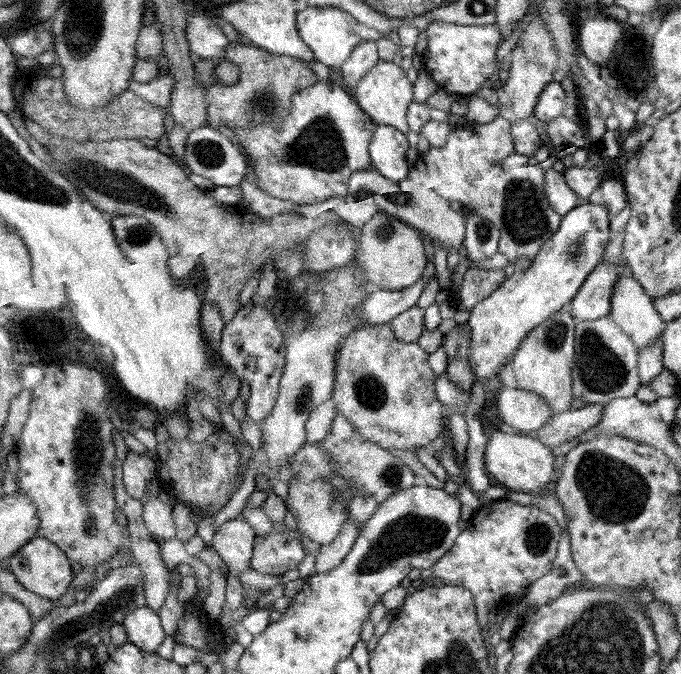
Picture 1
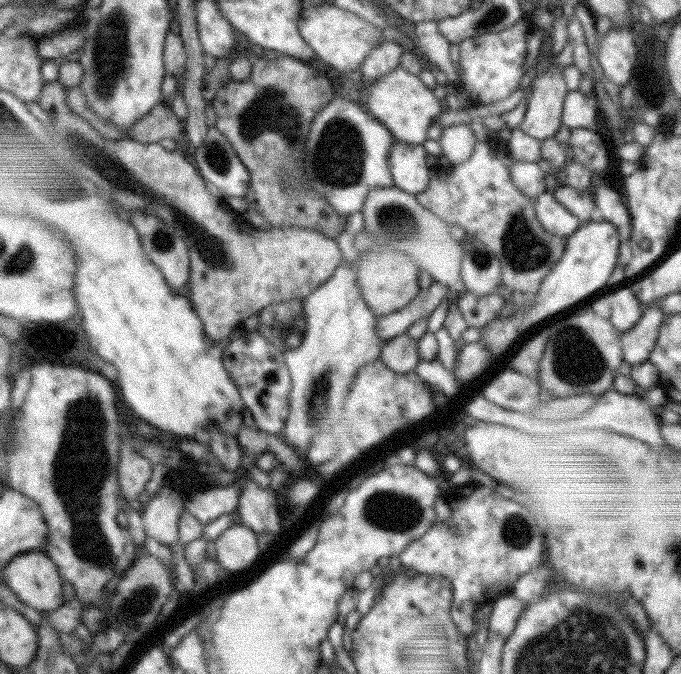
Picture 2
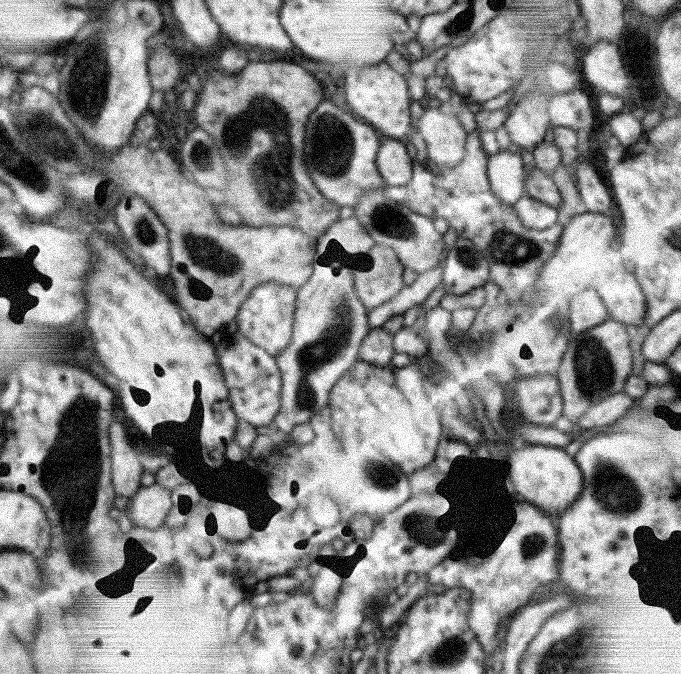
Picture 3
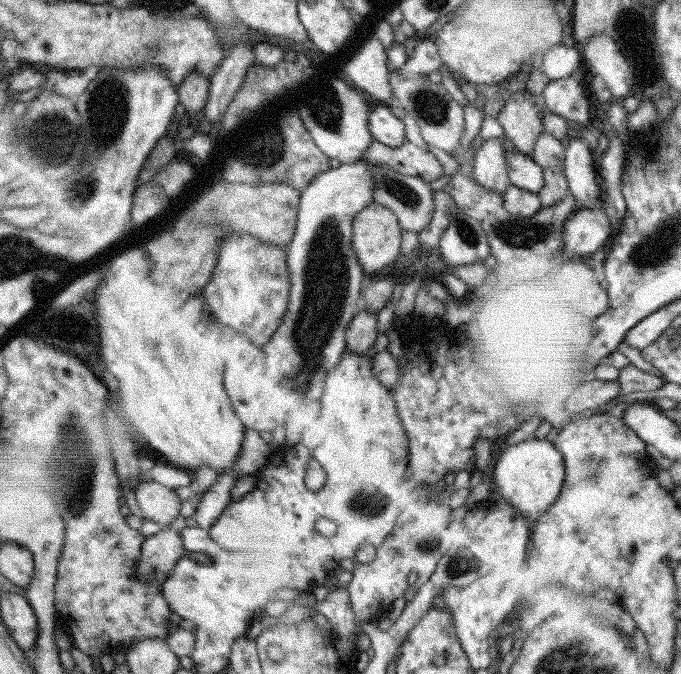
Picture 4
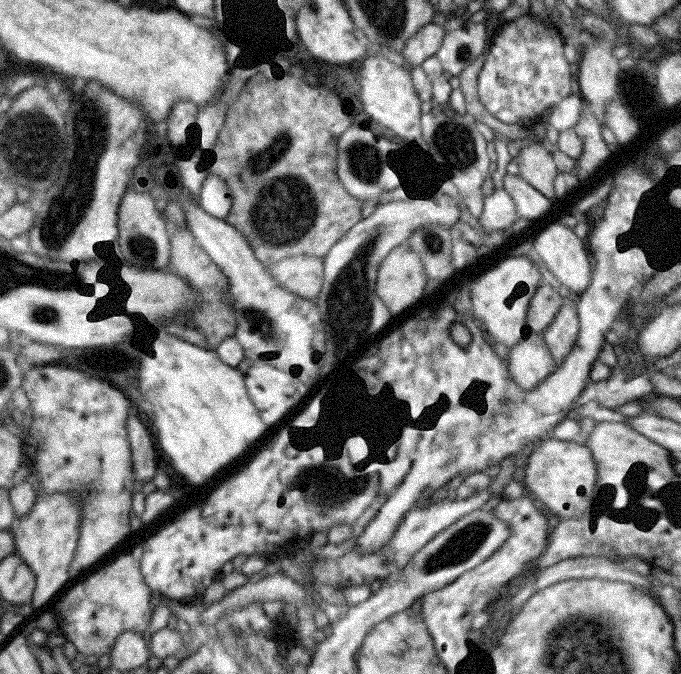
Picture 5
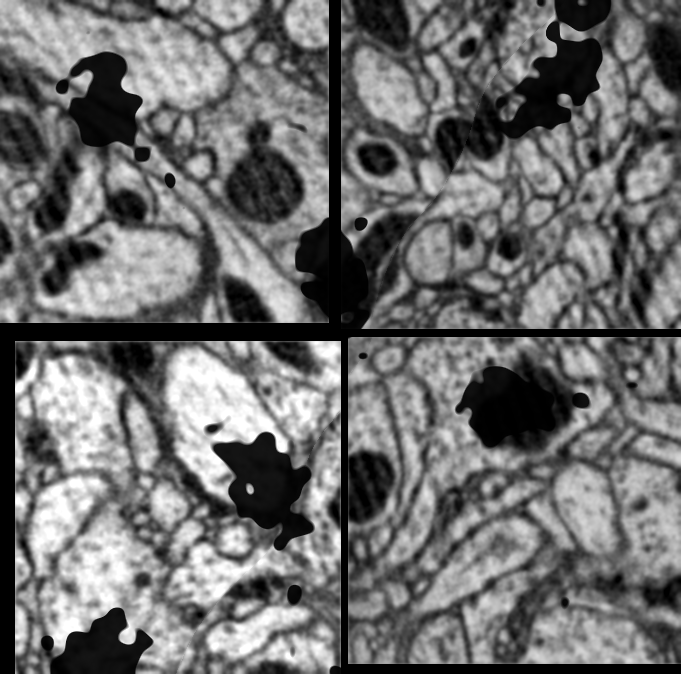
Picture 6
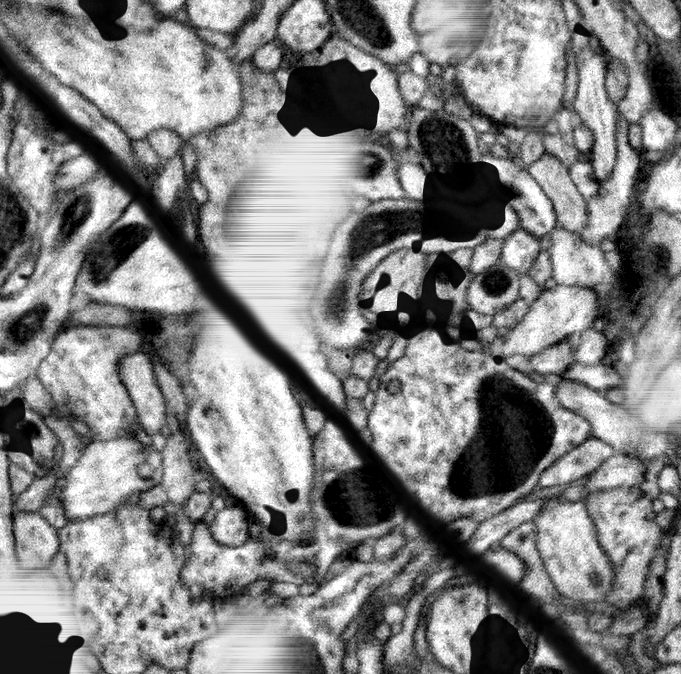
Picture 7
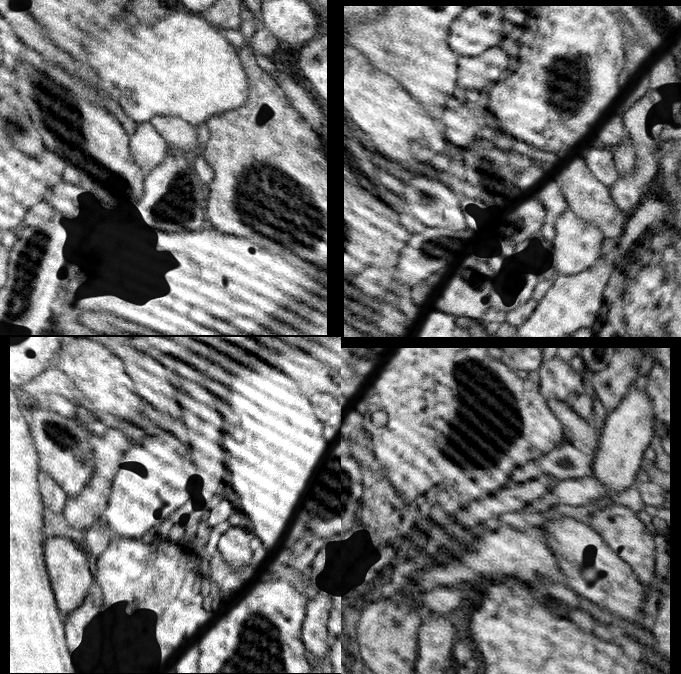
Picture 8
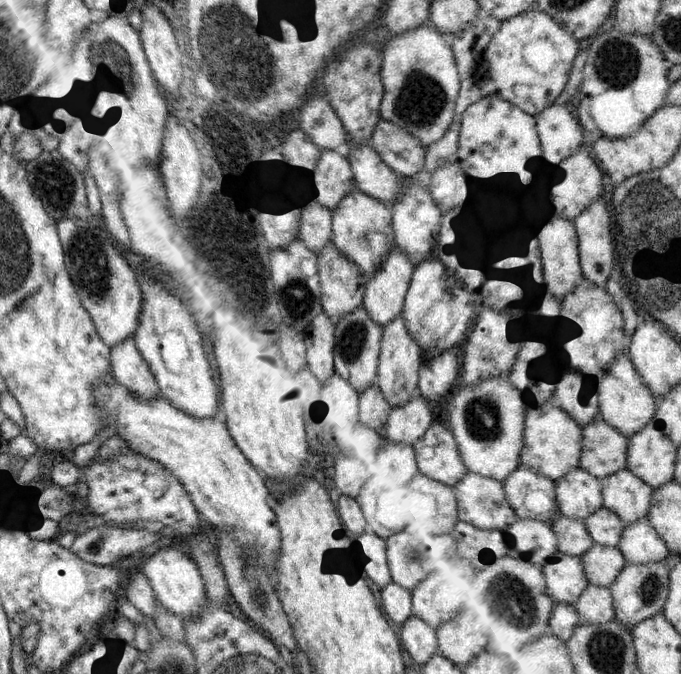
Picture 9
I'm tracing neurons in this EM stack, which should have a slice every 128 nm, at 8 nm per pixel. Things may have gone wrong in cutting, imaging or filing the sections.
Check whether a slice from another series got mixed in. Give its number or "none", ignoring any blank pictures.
9

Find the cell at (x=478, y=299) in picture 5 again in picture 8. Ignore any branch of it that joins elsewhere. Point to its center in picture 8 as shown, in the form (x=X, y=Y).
(x=569, y=303)

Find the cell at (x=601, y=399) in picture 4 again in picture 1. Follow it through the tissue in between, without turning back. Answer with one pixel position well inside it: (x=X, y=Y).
(x=559, y=429)

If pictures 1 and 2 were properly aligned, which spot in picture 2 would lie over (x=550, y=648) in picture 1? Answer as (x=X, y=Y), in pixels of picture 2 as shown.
(x=535, y=644)

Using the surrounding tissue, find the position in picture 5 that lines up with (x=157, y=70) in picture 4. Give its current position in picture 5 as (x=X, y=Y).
(x=145, y=73)

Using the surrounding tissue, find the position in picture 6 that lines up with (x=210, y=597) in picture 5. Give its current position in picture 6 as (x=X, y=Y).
(x=273, y=605)

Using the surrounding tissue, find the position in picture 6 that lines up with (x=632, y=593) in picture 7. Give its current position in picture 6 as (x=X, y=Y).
(x=661, y=567)

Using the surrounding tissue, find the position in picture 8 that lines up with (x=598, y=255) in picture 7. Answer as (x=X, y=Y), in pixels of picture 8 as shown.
(x=604, y=243)

